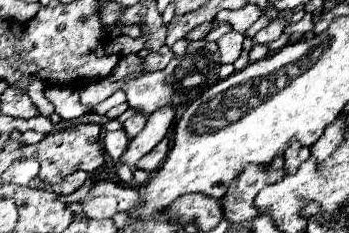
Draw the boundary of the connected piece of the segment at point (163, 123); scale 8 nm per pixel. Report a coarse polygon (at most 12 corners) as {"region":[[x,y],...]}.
{"region":[[176,108],[148,116],[144,130],[132,138],[122,156],[134,170],[166,136]]}

